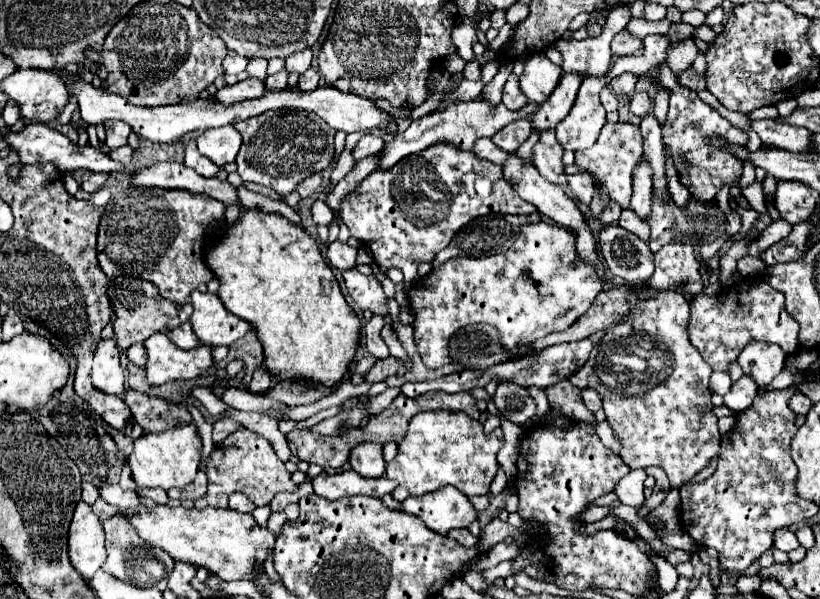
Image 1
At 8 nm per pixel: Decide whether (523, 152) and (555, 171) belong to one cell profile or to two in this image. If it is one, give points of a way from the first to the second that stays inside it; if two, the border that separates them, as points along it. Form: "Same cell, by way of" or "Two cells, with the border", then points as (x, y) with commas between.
Two cells, with the border (534, 165), (533, 150), (534, 147), (537, 145), (537, 142), (539, 141), (541, 134)

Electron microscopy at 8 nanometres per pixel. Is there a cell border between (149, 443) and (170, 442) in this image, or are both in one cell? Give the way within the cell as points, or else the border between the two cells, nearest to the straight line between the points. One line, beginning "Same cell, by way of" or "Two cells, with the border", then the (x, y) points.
Same cell, by way of (160, 442)

